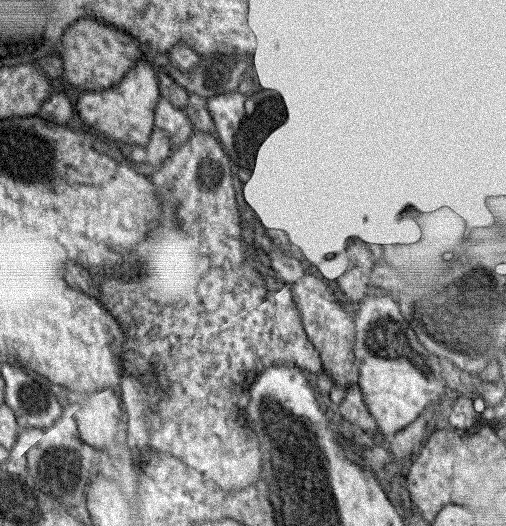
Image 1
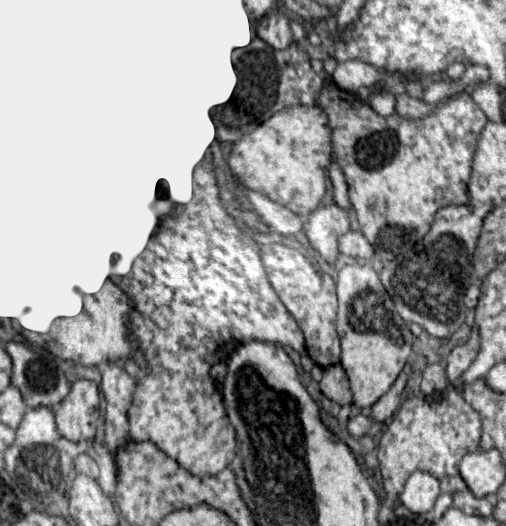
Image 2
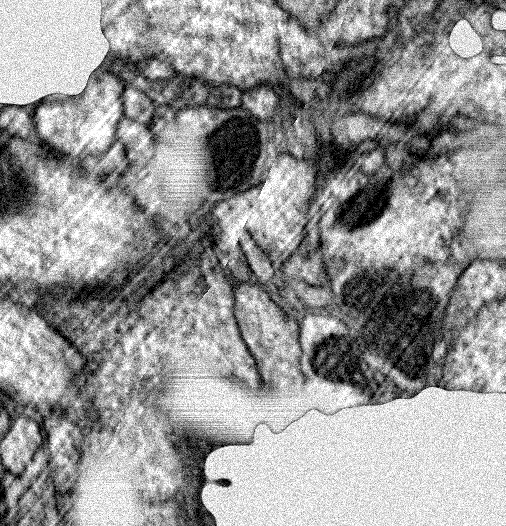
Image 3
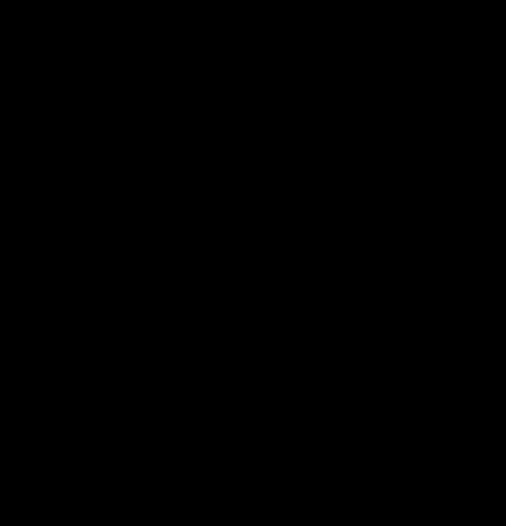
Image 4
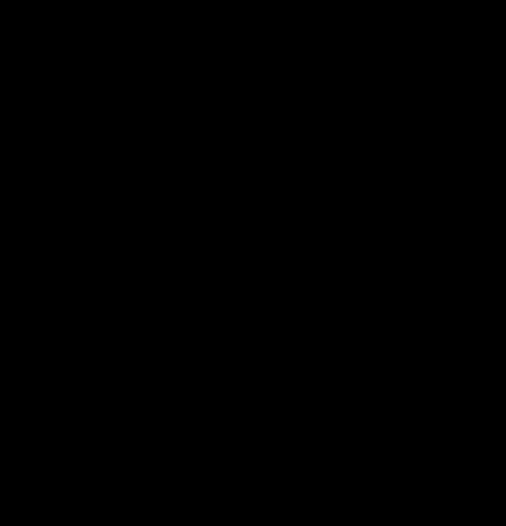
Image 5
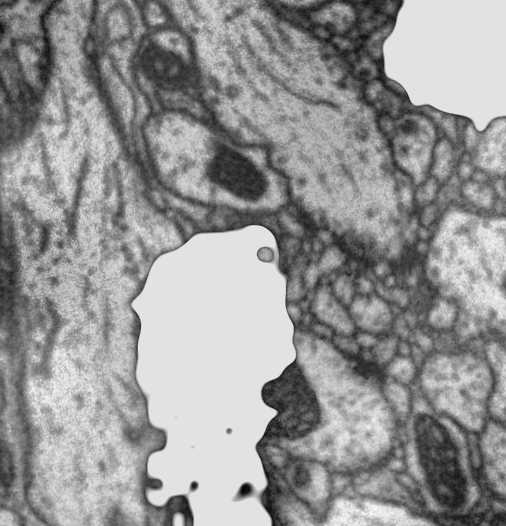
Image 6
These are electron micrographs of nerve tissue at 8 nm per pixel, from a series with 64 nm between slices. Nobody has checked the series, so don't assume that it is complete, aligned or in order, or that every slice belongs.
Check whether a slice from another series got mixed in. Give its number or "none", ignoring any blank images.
6

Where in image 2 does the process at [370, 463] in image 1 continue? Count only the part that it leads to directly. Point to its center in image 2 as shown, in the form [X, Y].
[361, 426]

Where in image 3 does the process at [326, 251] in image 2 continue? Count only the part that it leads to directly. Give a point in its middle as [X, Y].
[304, 269]

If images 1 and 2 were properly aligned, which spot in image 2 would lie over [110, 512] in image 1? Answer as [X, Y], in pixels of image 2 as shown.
[88, 503]

